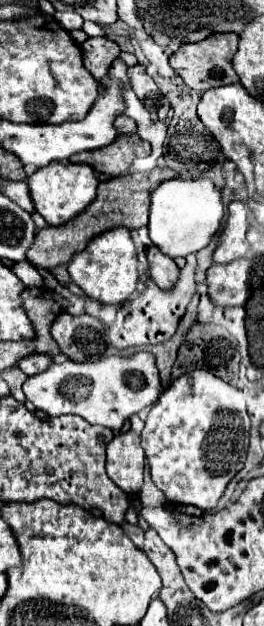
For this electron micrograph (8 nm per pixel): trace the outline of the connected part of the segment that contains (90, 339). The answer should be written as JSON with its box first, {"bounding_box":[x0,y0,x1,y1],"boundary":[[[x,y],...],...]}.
{"bounding_box":[52,312,106,362],"boundary":[[[62,312],[52,324],[52,338],[60,346],[60,352],[64,352],[70,360],[76,360],[76,362],[90,362],[90,360],[104,356],[104,352],[106,352],[102,322],[88,314],[72,316],[72,314]]]}

